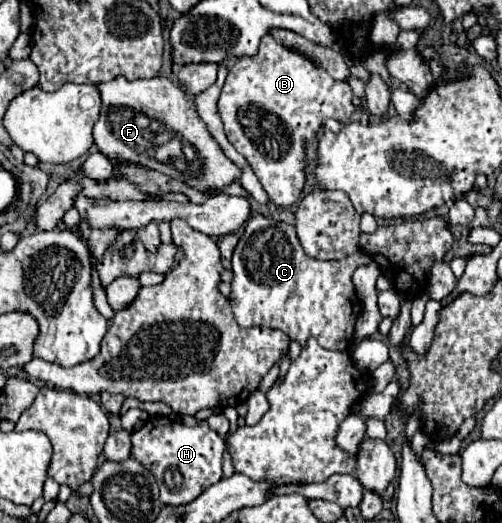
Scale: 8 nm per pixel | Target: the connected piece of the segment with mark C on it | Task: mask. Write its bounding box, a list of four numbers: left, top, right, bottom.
[231,216,367,350]

